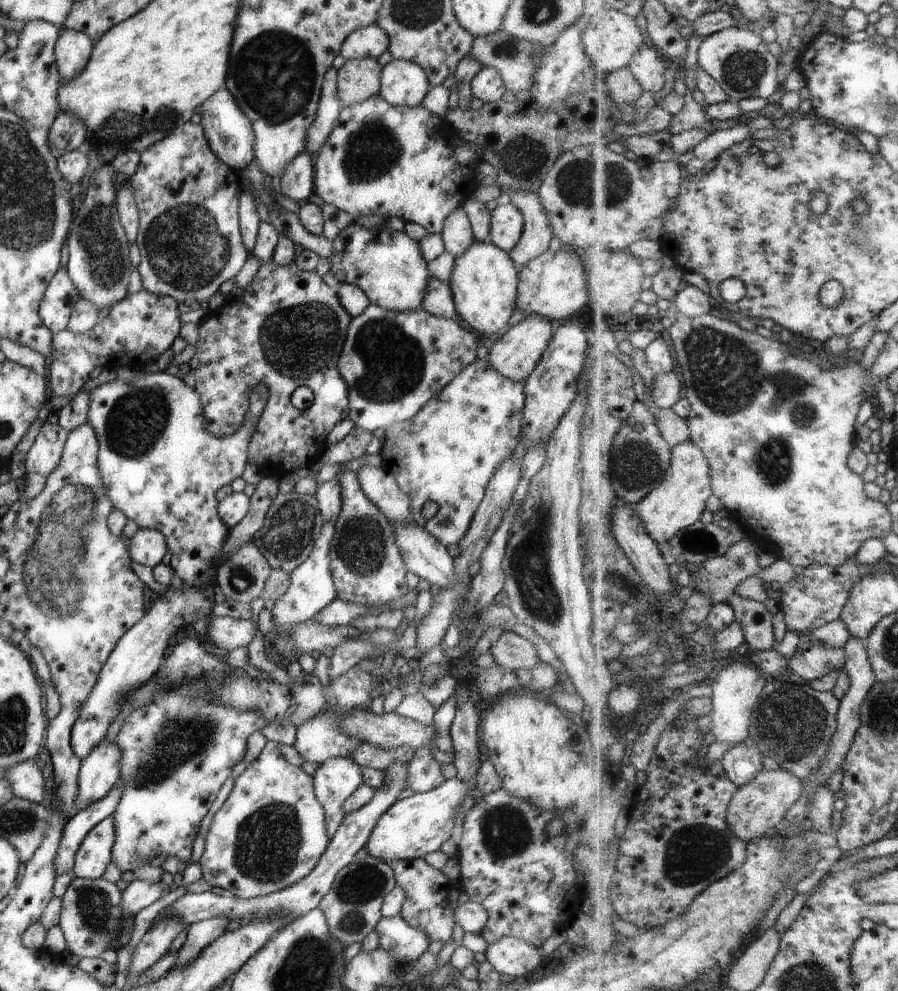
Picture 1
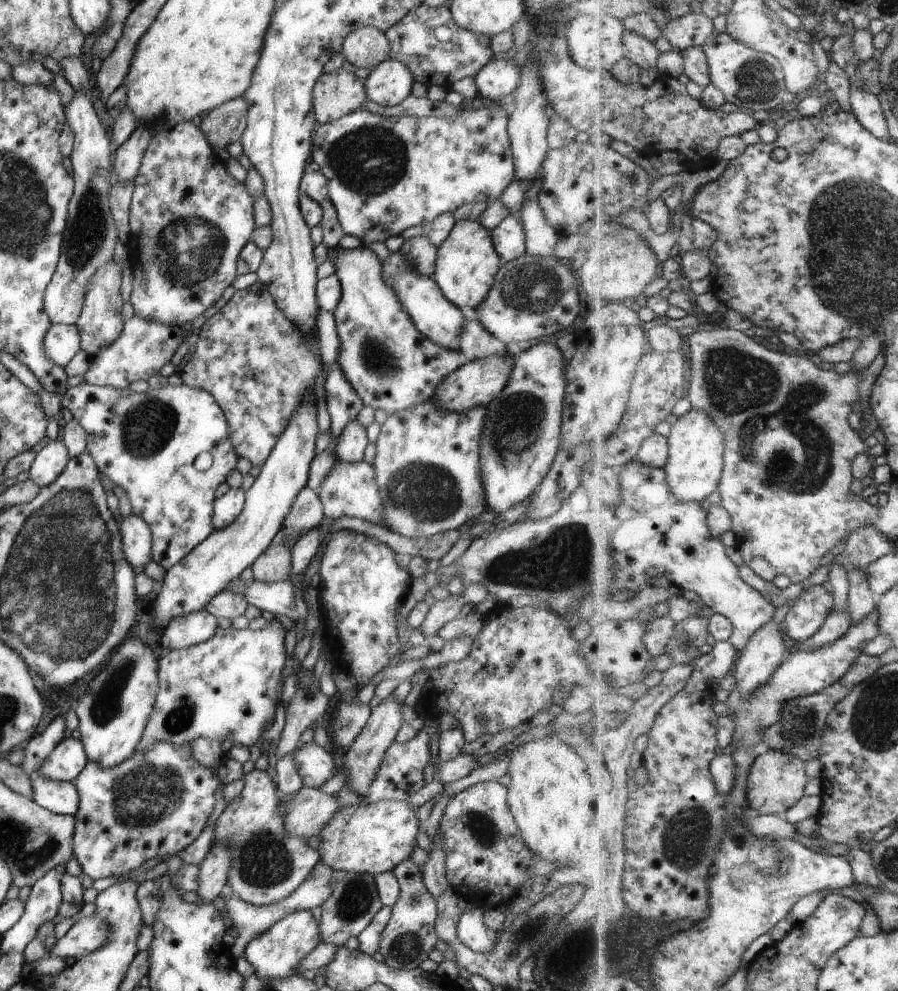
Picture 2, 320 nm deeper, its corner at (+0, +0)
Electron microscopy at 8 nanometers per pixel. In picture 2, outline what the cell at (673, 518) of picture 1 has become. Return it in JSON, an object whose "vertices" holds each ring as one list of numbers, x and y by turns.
{"vertices":[[691,409,691,412,679,417,671,426,668,441,670,455,664,469,674,495,678,501,703,502,718,490,724,474,726,440,722,428,708,412,703,409]]}

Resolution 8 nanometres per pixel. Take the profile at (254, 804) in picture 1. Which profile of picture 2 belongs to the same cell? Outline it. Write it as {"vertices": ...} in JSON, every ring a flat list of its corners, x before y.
{"vertices":[[252,769,243,776,241,792,227,803,214,822,214,838,210,843,211,846,215,841,223,841,230,848,231,864,226,878,228,885,239,900,255,906,268,905,291,894,320,862,318,850,309,848,305,843,306,839,290,837,285,832,282,825,284,812,277,812,277,807,281,805,280,792,273,786,268,775,267,771]]}

